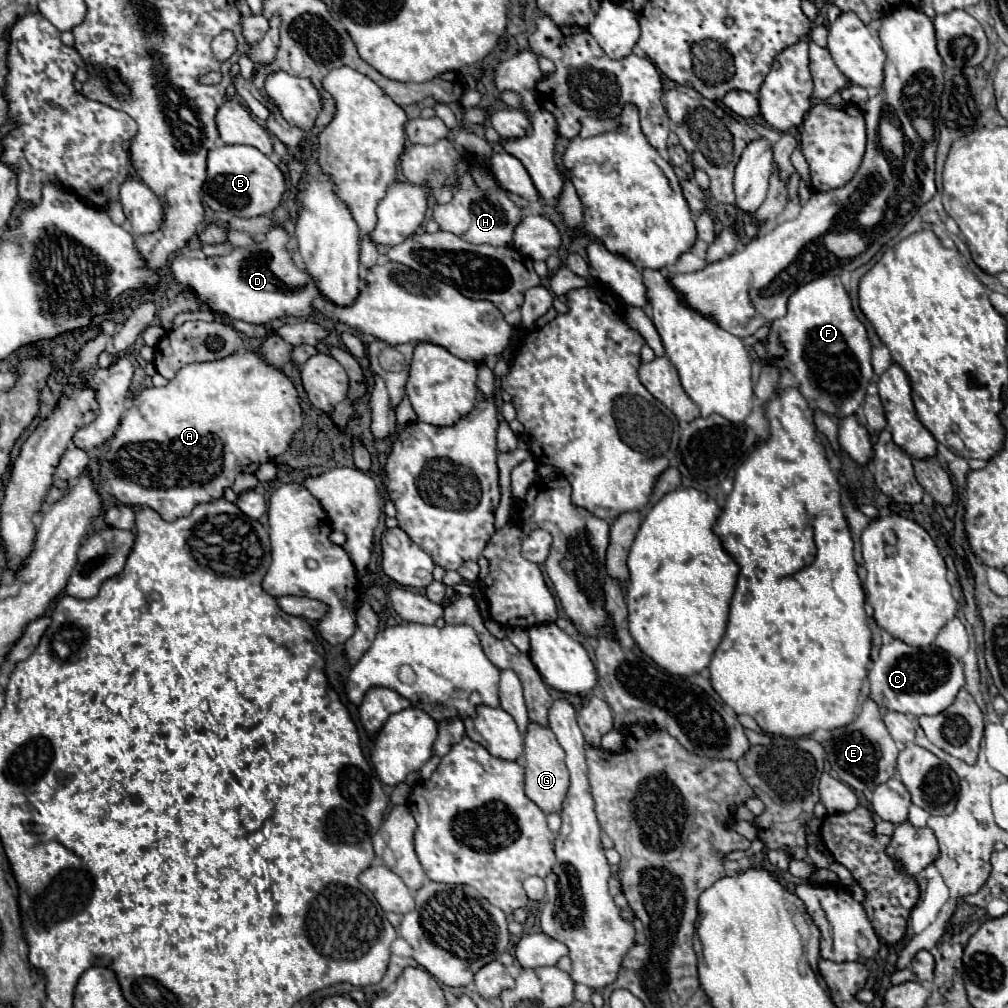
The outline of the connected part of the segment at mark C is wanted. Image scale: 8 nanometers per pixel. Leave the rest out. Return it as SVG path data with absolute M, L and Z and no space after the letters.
M894 639L888 645L882 645L878 661L872 665L870 673L870 697L890 711L920 715L938 715L944 711L964 685L964 671L960 661L940 651L936 645L928 647L910 647L904 641Z

